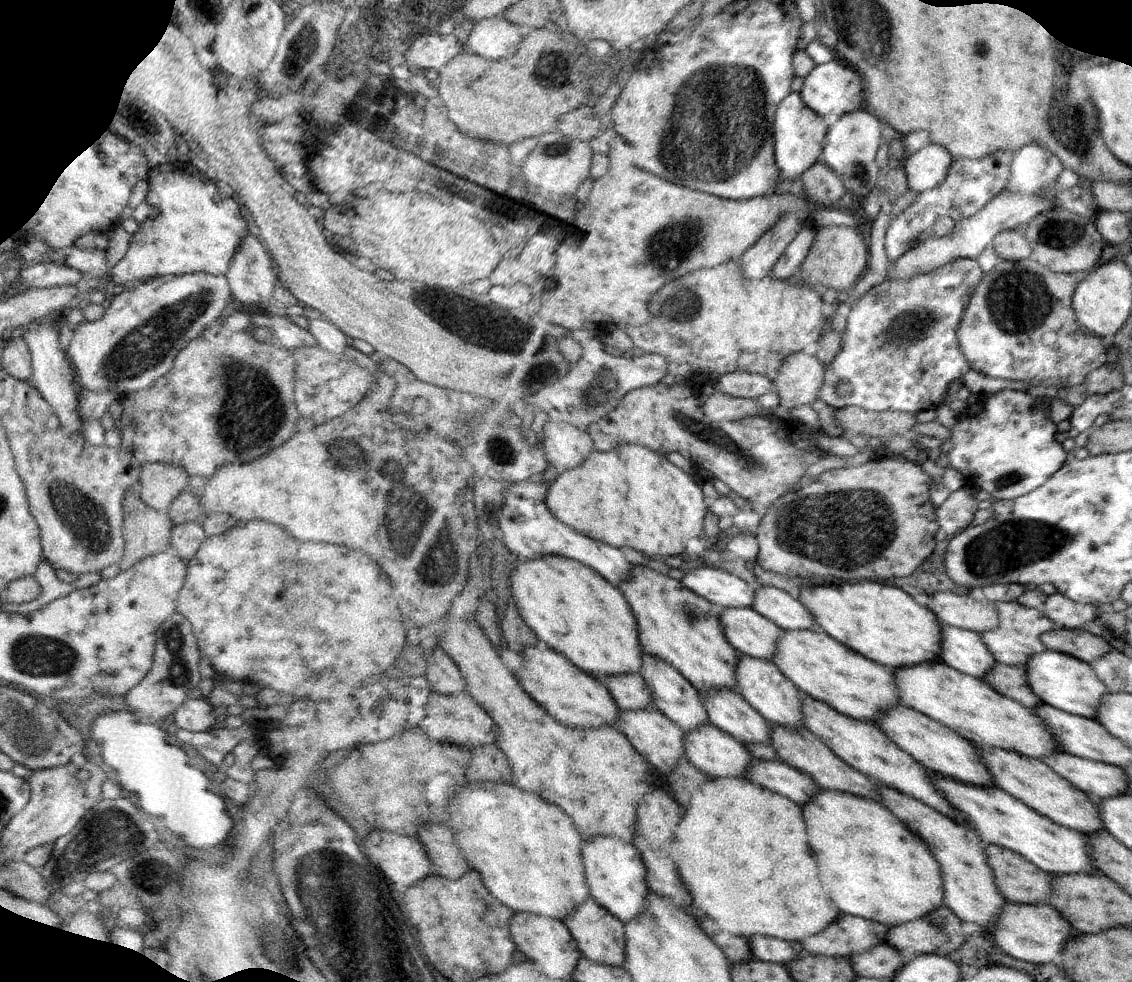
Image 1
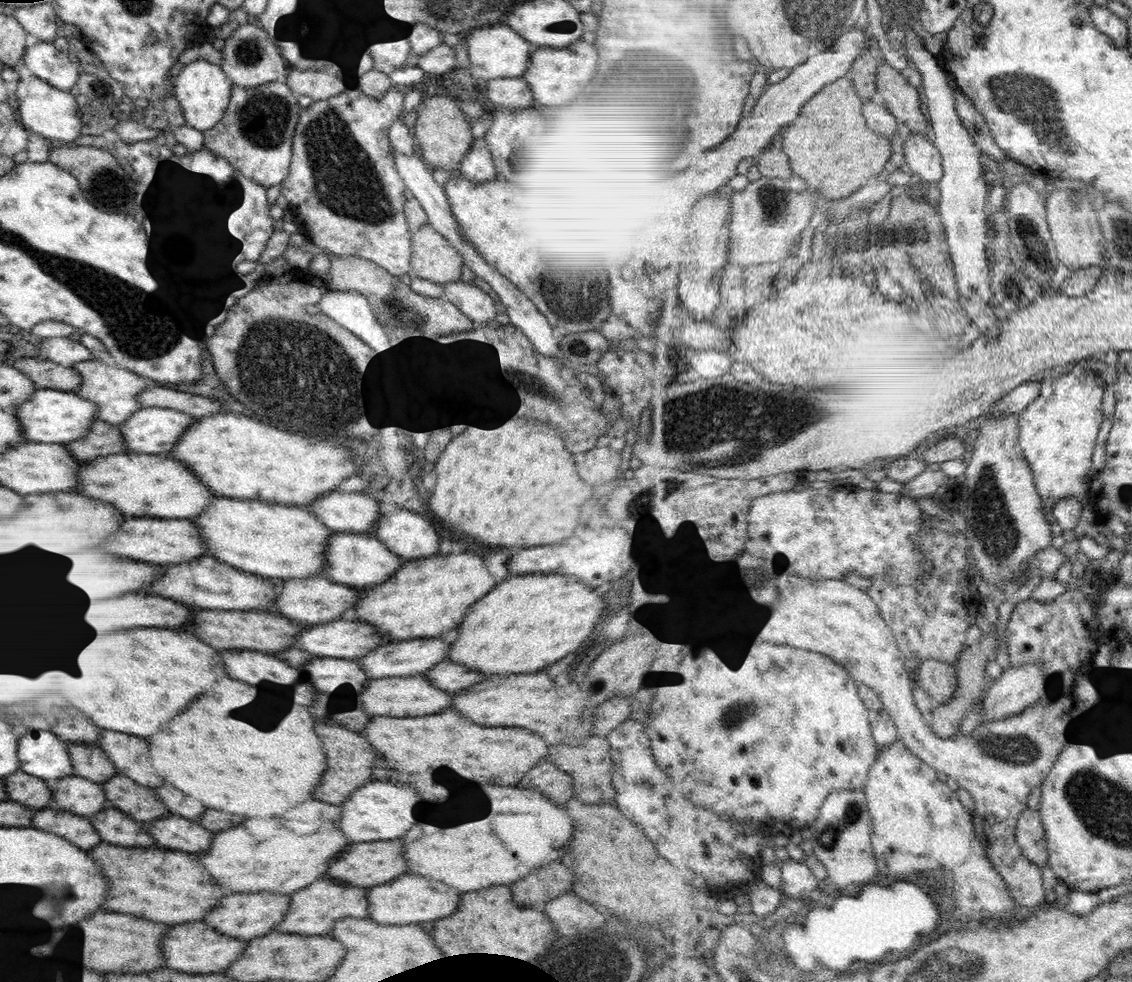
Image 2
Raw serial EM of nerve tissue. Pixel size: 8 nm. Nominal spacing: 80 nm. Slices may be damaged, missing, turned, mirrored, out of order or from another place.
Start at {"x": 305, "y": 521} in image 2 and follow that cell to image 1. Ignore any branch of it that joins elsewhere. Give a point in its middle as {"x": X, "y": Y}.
{"x": 854, "y": 685}

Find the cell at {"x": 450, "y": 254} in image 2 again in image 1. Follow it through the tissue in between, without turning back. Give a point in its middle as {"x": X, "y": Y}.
{"x": 798, "y": 378}

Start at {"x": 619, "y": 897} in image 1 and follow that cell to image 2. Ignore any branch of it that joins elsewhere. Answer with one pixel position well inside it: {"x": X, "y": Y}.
{"x": 383, "y": 809}

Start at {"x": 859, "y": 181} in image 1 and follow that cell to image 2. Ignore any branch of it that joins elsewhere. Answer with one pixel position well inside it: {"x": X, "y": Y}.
{"x": 497, "y": 52}

